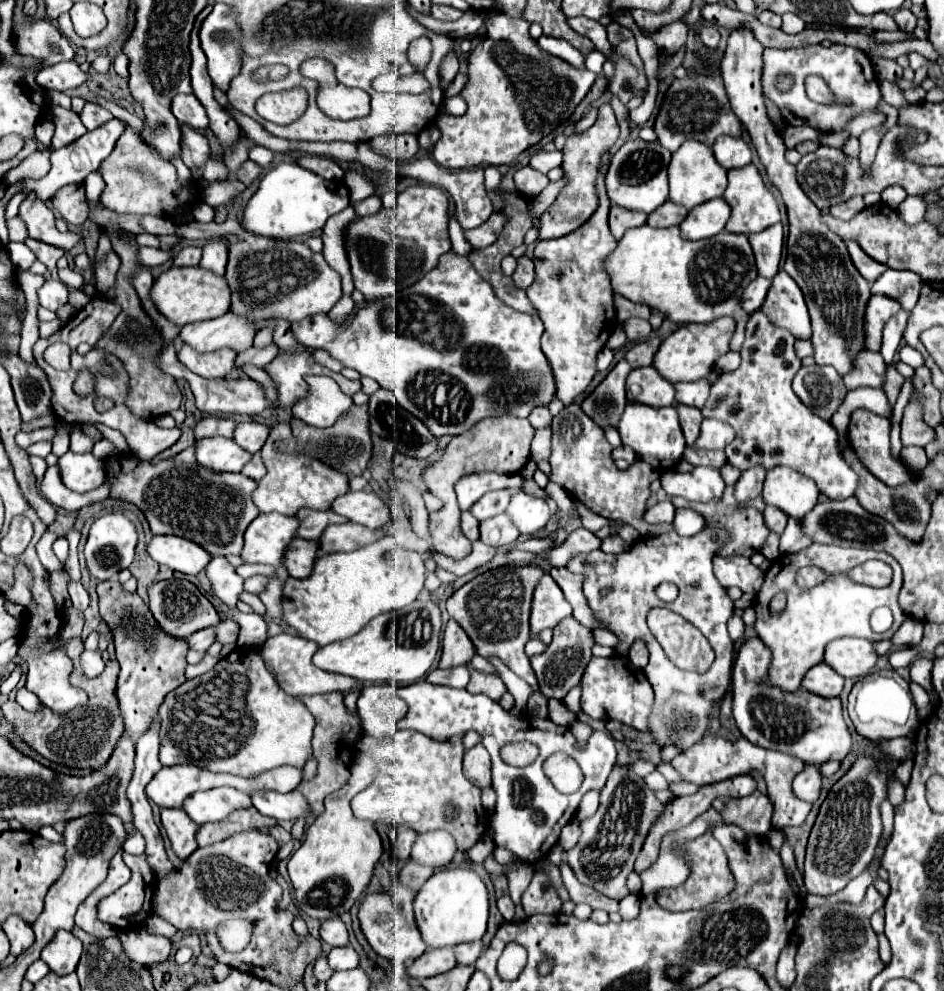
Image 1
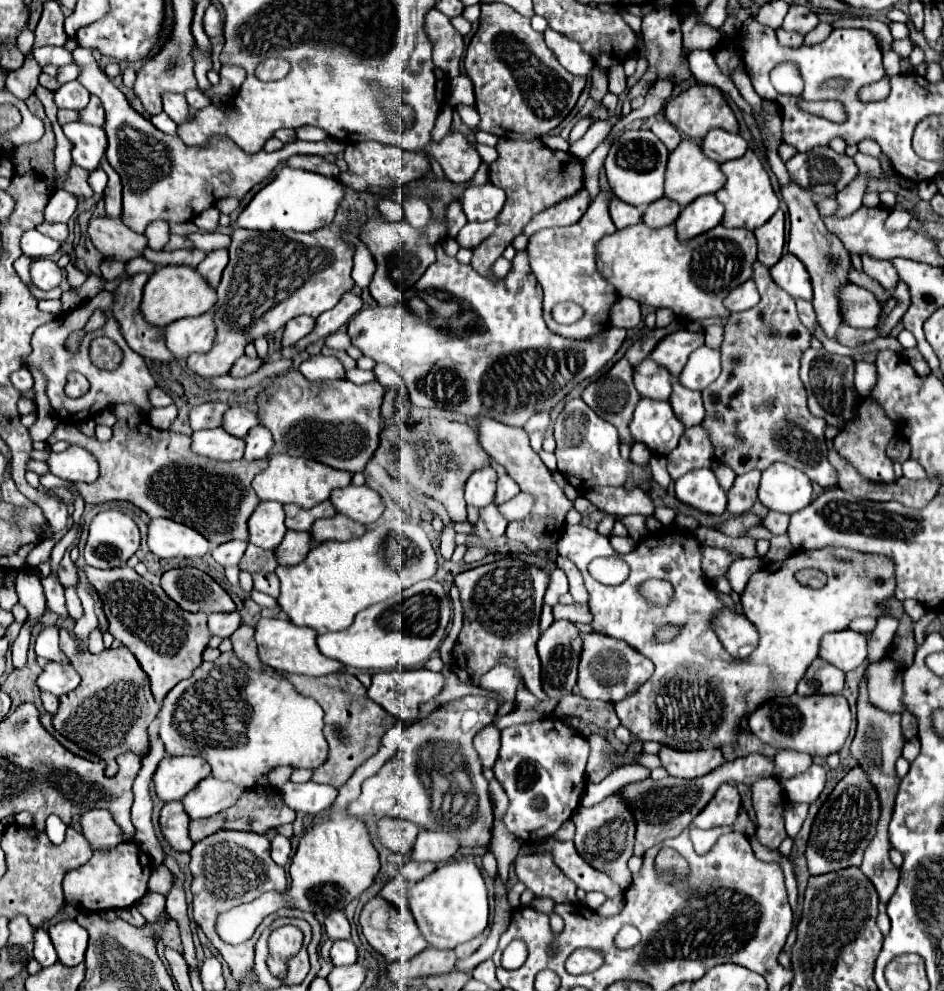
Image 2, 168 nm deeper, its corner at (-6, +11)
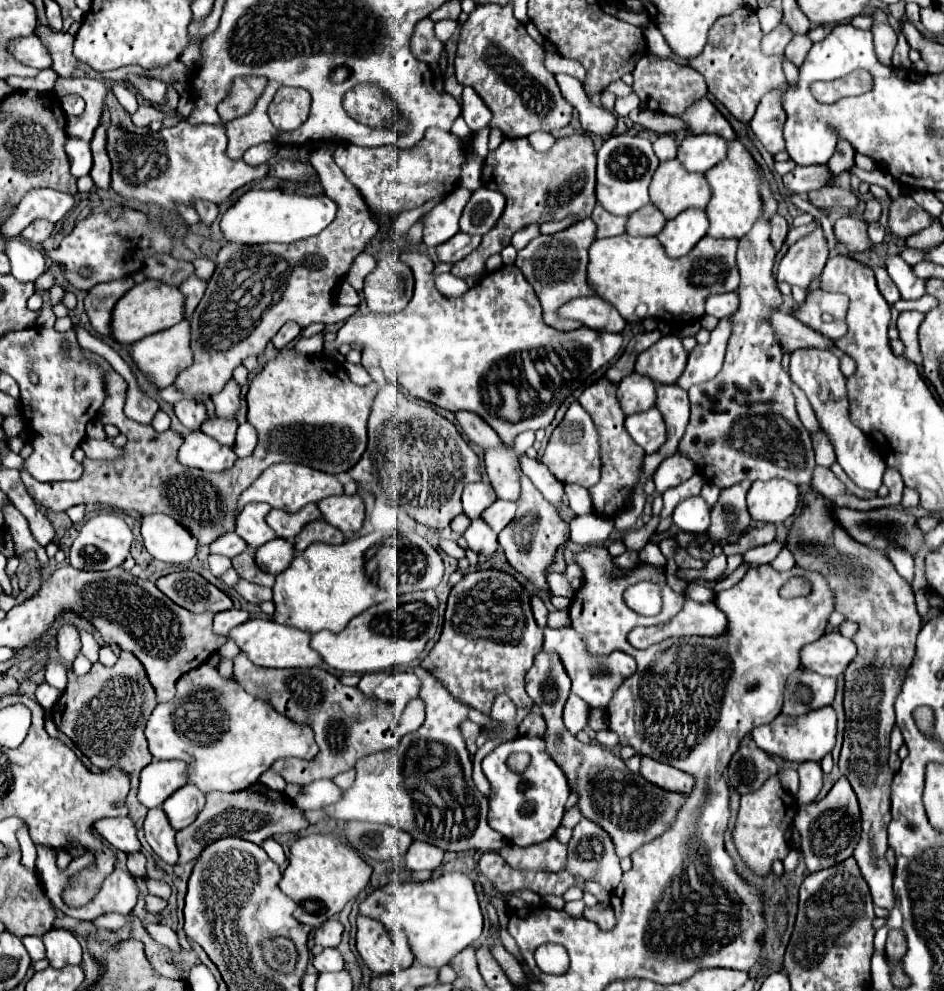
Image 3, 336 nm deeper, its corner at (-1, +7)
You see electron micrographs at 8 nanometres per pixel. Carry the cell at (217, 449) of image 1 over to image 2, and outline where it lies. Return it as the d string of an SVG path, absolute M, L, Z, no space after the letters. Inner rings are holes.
M224 428L198 430L192 434L192 450L212 460L240 460L244 454L244 440L228 434Z

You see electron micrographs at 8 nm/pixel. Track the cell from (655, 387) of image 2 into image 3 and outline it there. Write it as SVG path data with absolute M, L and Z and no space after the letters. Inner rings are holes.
M633 372L617 386L617 398L621 404L621 410L629 416L635 412L645 412L655 406L655 384Z

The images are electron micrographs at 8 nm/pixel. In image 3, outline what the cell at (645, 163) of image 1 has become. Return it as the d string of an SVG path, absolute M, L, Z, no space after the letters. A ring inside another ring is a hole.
M617 134L603 142L597 152L597 202L615 216L629 216L635 210L649 204L649 182L653 172L657 170L659 160L653 154L651 142L641 136Z

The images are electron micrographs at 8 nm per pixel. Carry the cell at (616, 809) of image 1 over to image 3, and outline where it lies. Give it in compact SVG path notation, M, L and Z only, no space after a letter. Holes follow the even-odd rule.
M579 820L579 824L573 828L573 836L569 840L569 850L567 850L567 872L573 876L583 876L585 880L595 880L599 882L605 890L615 890L615 886L621 880L621 868L619 868L619 858L615 854L613 842L605 830L601 830L597 824L591 820Z

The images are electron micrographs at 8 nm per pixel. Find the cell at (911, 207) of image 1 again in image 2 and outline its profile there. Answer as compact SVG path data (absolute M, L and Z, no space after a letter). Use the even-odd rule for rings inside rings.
M898 204L898 206L894 206L892 212L890 212L890 216L888 216L888 220L886 220L886 228L892 230L892 232L902 230L902 228L906 228L906 226L910 224L910 220L912 220L912 212L910 212L908 208L904 208L902 204Z

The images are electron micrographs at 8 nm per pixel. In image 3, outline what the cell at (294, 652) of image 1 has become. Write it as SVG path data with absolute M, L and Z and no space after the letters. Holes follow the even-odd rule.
M251 618L235 630L231 630L229 638L241 648L241 652L257 666L265 668L311 668L319 666L321 658L315 654L315 650L309 646L309 632L303 632L299 628L287 628L283 624L277 624L273 620L263 620L263 618Z

